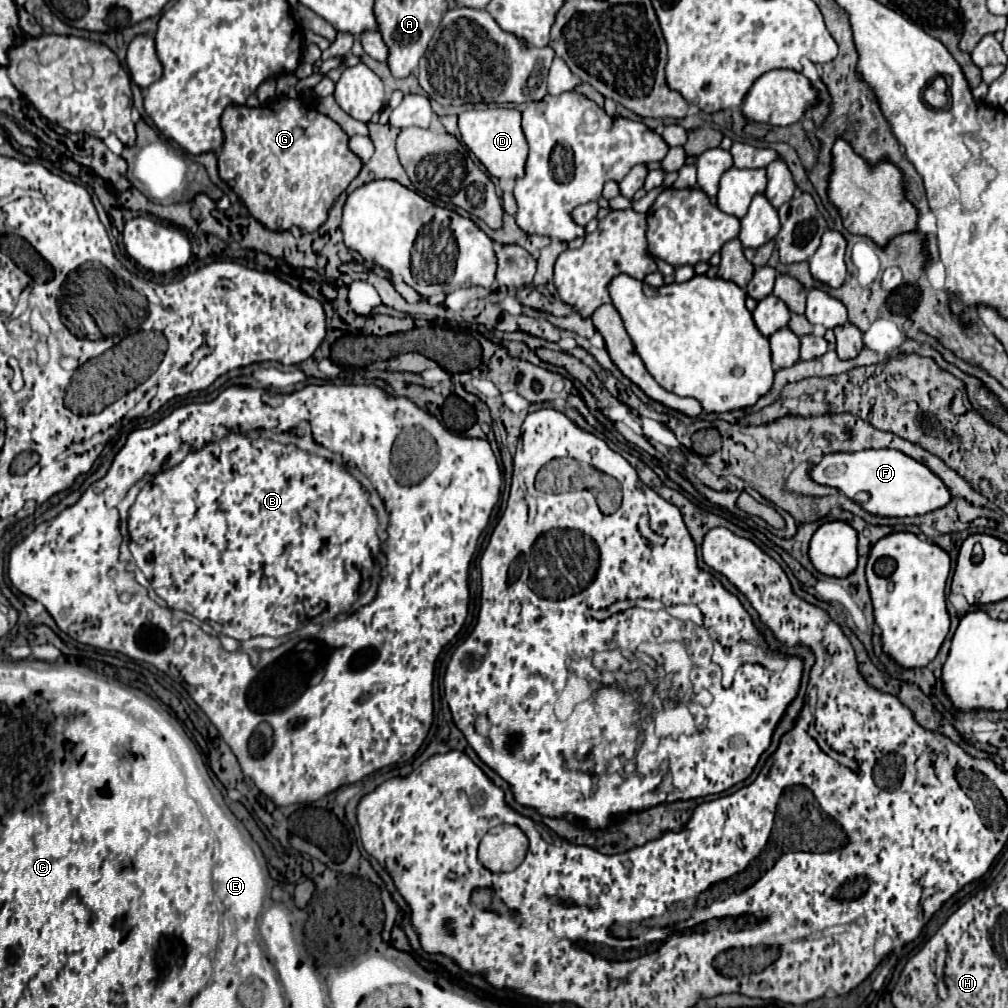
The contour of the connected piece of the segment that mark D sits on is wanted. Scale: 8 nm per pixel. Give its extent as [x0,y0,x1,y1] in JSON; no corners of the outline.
[459,108,527,178]

